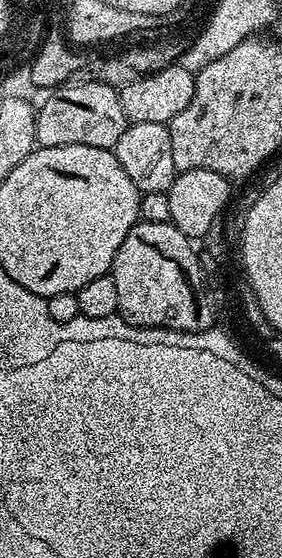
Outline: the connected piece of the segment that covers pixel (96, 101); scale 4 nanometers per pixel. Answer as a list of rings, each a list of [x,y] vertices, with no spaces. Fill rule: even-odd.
[[[81,80],[79,83],[61,84],[52,92],[56,91],[45,99],[44,106],[39,106],[36,119],[37,146],[45,149],[59,145],[85,145],[115,150],[118,139],[122,139],[122,131],[126,131],[130,123],[122,111],[118,89],[101,82]]]

